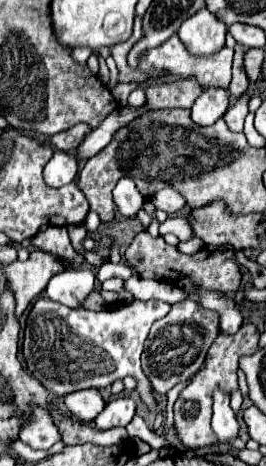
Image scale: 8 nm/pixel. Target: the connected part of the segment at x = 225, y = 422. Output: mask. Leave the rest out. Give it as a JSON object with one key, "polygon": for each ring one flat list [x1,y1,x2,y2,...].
{"polygon":[[224,389,214,391,214,415,212,429,218,437,218,447,224,447,226,441,238,437,238,421,236,413,230,407,230,393]]}

